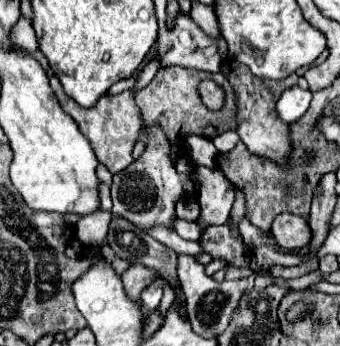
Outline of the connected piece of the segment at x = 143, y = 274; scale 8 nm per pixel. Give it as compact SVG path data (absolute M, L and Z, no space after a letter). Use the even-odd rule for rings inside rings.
M132 263L124 273L122 273L122 281L124 281L124 289L128 293L130 299L140 301L140 291L150 283L160 279L160 273L152 273L152 269L148 269L146 265L140 263Z

